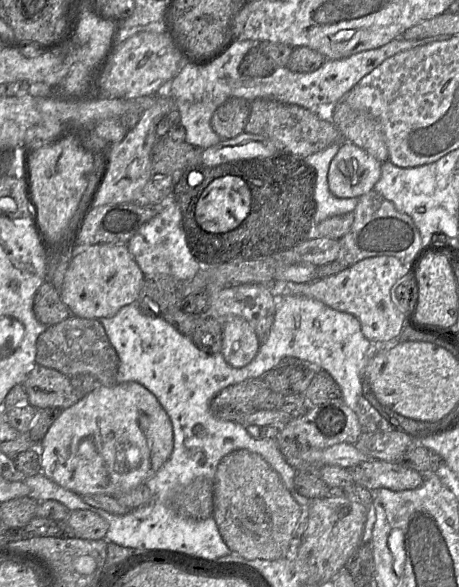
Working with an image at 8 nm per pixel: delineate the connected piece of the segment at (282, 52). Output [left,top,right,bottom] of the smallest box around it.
[240,41,293,77]

